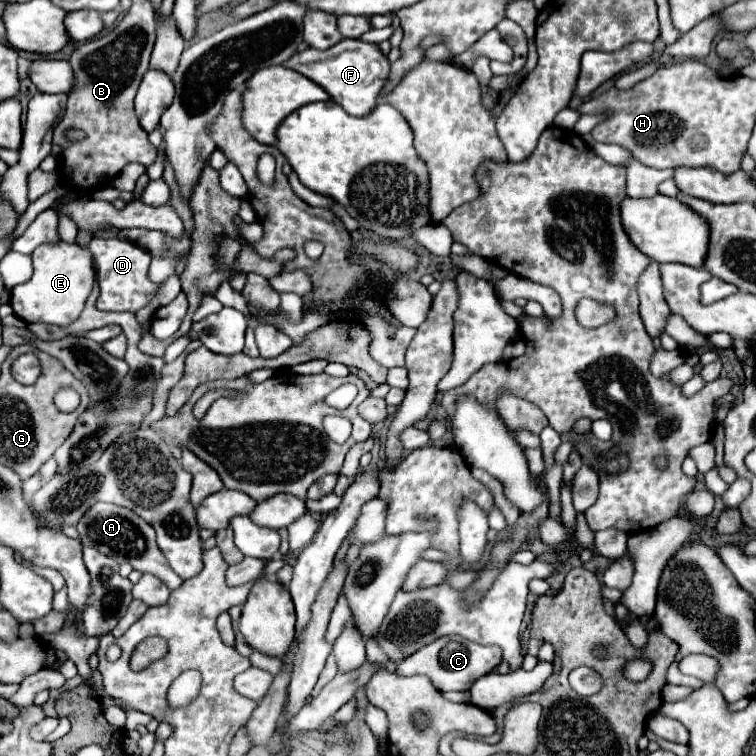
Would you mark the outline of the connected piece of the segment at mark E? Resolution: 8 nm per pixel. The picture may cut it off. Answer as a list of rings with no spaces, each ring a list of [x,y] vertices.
[[[56,241],[36,247],[32,253],[32,261],[34,275],[26,283],[16,285],[10,291],[10,305],[14,313],[26,323],[48,323],[60,327],[74,323],[80,317],[84,303],[92,291],[92,253],[74,243]]]

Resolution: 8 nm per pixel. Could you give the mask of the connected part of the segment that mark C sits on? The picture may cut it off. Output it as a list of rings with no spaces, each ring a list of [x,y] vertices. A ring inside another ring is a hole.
[[[448,635],[448,637],[440,637],[436,641],[432,641],[430,645],[424,645],[424,649],[418,649],[416,653],[412,653],[412,657],[406,657],[396,673],[404,675],[404,677],[412,677],[412,675],[426,675],[432,685],[436,685],[438,691],[446,693],[446,691],[468,691],[476,679],[480,679],[482,675],[494,671],[502,661],[502,649],[496,645],[478,645],[472,643],[464,637],[456,637],[456,635]]]

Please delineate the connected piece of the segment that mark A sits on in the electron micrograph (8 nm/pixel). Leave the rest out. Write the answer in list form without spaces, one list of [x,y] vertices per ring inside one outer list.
[[[96,503],[78,521],[76,529],[80,533],[80,543],[82,545],[92,545],[94,549],[98,549],[100,553],[112,557],[118,563],[130,563],[140,573],[152,573],[154,577],[164,581],[164,585],[168,585],[172,591],[178,589],[184,583],[172,571],[168,561],[162,557],[162,553],[156,545],[154,529],[142,517],[132,513],[130,509],[124,509],[124,507],[118,507],[118,505],[112,505],[112,503]]]

